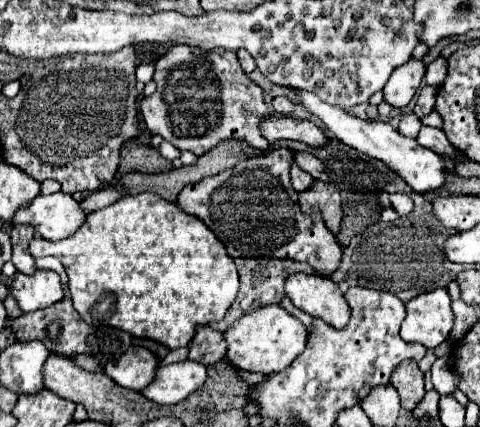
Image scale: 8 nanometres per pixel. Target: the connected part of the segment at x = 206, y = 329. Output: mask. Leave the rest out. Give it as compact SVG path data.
M200 326L196 328L196 334L190 342L190 360L202 362L206 366L220 362L226 356L226 342L222 338L222 332L210 328L210 326Z

